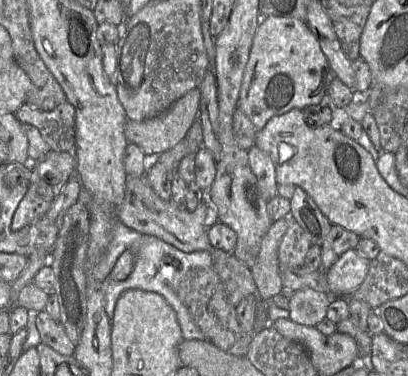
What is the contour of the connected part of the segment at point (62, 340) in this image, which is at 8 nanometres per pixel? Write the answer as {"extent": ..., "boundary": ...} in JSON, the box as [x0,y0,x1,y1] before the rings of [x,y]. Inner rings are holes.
{"extent":[36,309,75,356],"boundary":[[[45,309],[38,312],[36,327],[41,342],[62,355],[71,356],[74,354],[75,345],[69,339],[61,321],[52,318]]]}

